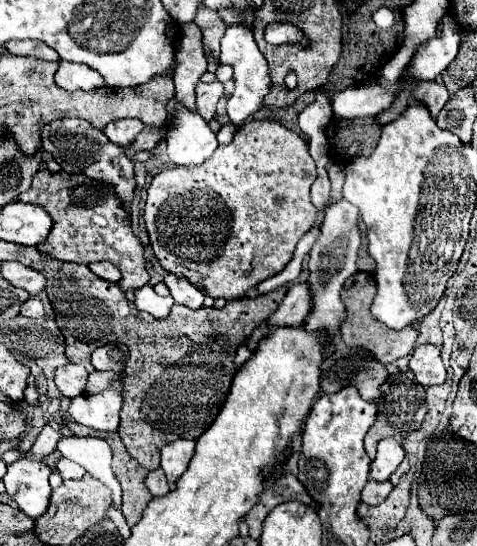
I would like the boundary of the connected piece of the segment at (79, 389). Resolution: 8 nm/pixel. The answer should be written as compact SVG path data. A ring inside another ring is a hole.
M67 364L63 368L57 368L54 374L54 382L65 398L75 398L85 392L87 382L87 370L77 364Z

